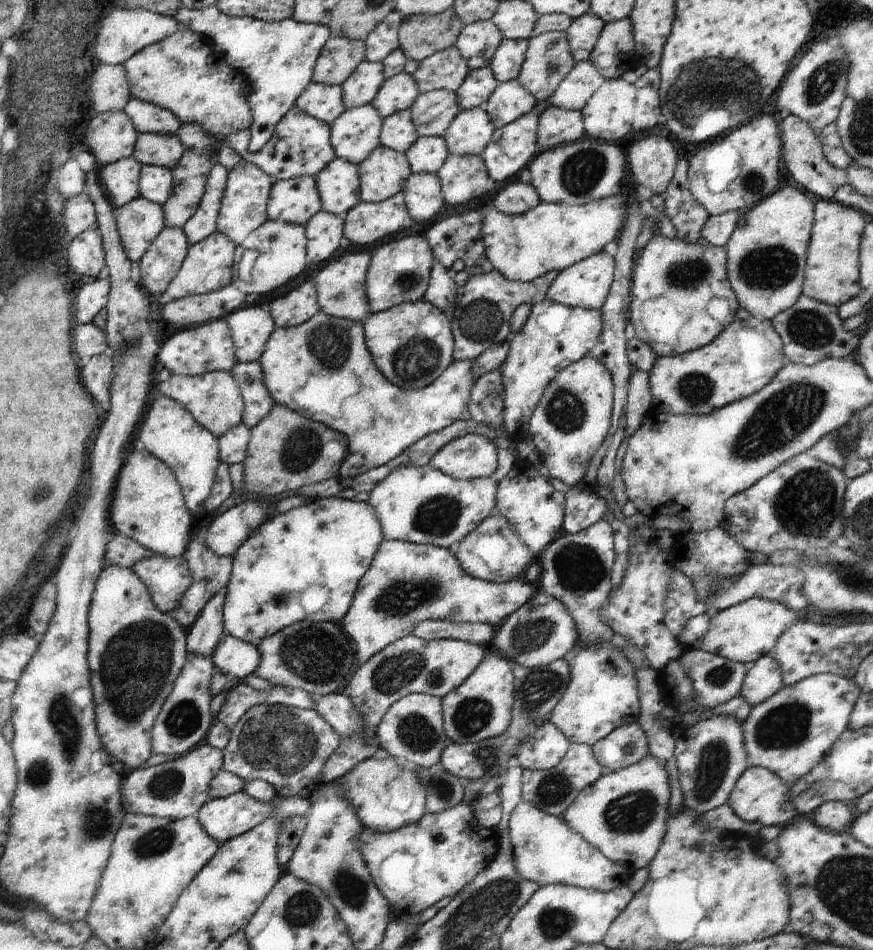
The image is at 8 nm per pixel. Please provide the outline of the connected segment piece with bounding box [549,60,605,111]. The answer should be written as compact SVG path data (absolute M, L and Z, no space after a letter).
M589 60L578 61L574 63L570 74L558 85L549 101L554 107L581 111L604 81L605 78Z

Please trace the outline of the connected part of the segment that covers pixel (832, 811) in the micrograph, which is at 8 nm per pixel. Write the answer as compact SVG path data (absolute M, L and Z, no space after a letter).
M842 801L824 802L814 810L814 824L832 833L846 833L855 820L853 804Z

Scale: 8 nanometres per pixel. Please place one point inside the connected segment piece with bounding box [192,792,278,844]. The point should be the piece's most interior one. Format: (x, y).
(224, 818)

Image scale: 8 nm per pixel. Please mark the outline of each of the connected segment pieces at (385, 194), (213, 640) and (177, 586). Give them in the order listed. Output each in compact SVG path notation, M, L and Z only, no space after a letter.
M377 146L359 164L361 200L378 203L406 190L406 181L413 173L405 153Z
M225 588L204 606L198 620L186 630L187 654L190 656L211 656L216 645L225 634L223 608Z
M184 556L143 558L131 569L144 582L154 604L164 614L178 608L192 578Z

